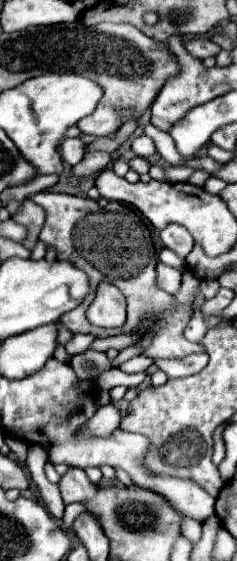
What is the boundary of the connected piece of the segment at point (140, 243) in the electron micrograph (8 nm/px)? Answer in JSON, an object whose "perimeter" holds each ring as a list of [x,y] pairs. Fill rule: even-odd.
{"perimeter":[[[36,192],[36,194],[30,194],[28,198],[46,210],[46,222],[40,232],[40,240],[46,244],[46,248],[54,248],[58,260],[70,262],[76,268],[88,272],[90,294],[86,296],[86,300],[78,308],[60,316],[60,322],[70,332],[92,334],[96,338],[108,336],[108,334],[104,334],[104,328],[90,326],[84,316],[88,304],[92,302],[92,290],[96,288],[96,284],[102,280],[108,280],[126,296],[126,304],[128,304],[126,324],[124,324],[124,328],[114,332],[116,336],[140,334],[140,338],[144,338],[144,336],[152,334],[150,346],[144,348],[144,352],[142,352],[148,358],[184,358],[188,354],[202,350],[200,344],[188,342],[182,336],[184,326],[194,316],[194,308],[184,306],[184,304],[176,304],[176,300],[168,292],[162,292],[154,286],[158,256],[152,246],[150,230],[148,230],[144,218],[140,216],[140,212],[130,208],[130,214],[128,212],[114,212],[112,214],[110,210],[100,208],[90,198],[58,194],[58,192]],[[76,234],[78,234],[78,240],[80,238],[84,240],[84,254],[76,246],[76,244],[82,244],[82,242],[76,242]]]}

